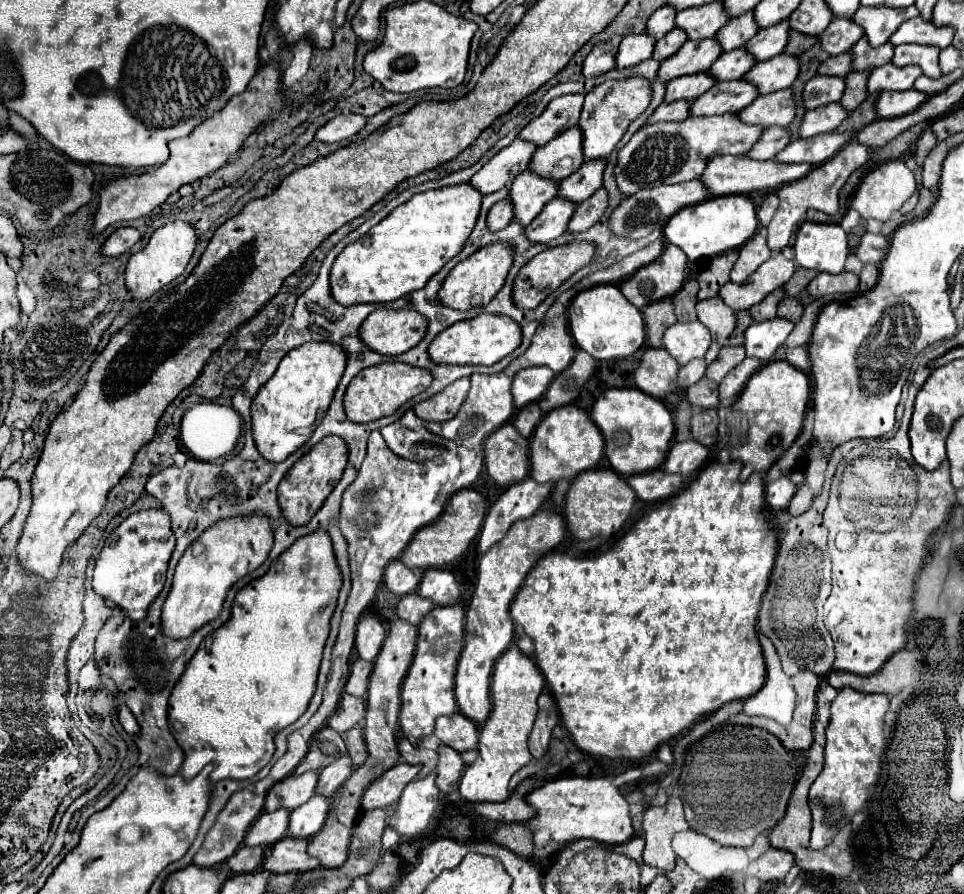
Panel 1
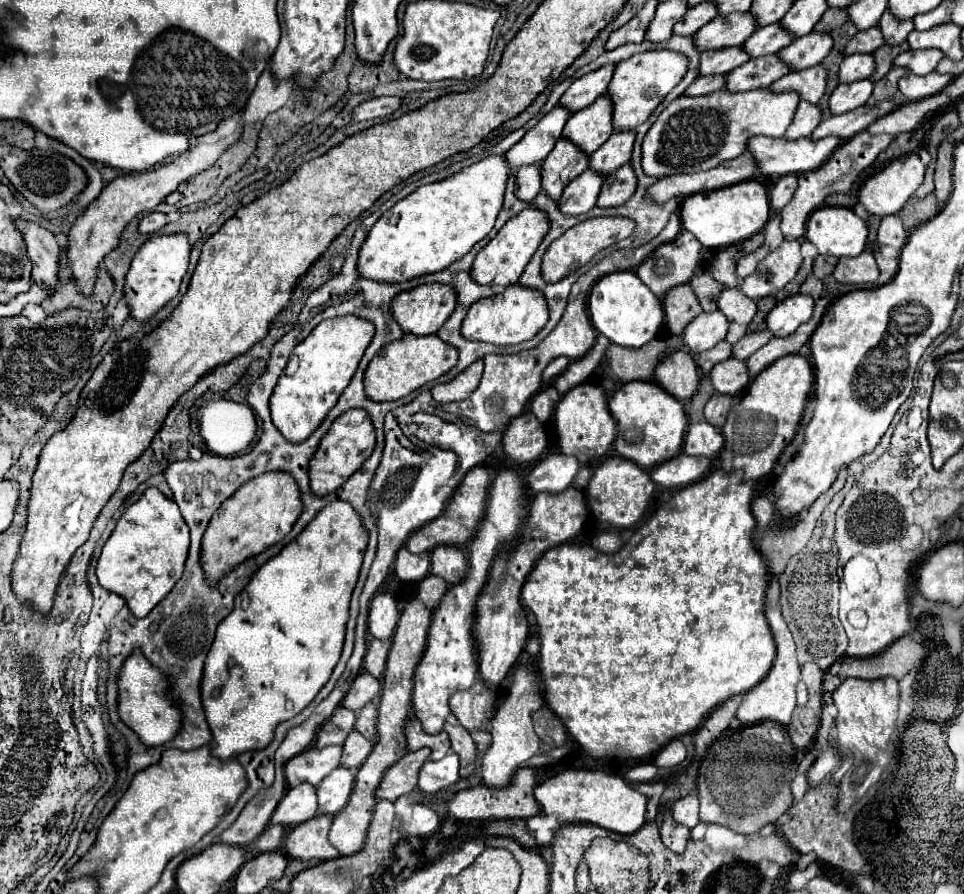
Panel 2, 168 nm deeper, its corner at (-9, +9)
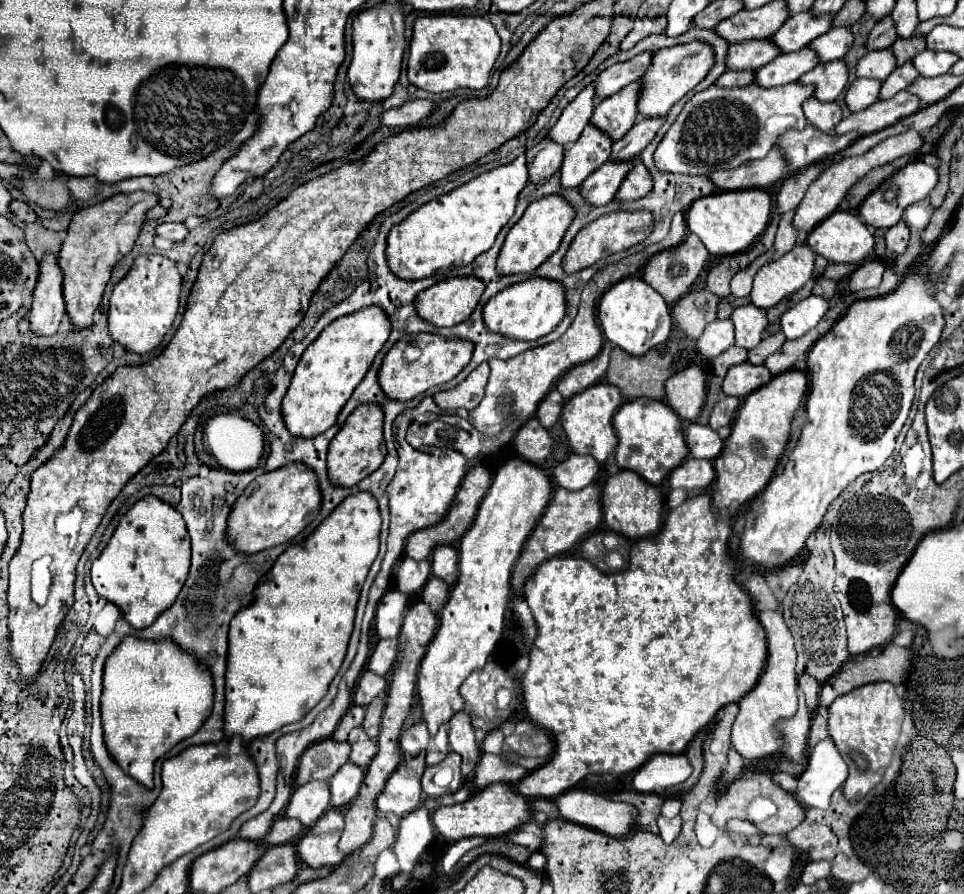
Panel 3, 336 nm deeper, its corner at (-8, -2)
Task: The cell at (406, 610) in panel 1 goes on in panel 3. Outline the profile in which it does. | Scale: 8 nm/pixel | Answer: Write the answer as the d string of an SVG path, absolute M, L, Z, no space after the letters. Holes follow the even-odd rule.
M432 576L422 590L422 600L432 608L432 612L438 614L448 600L448 592L450 592L450 586L446 582L442 582L440 578Z

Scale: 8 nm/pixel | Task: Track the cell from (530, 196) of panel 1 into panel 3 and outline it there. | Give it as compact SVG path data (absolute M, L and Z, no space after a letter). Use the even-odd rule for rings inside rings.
M588 124L582 136L566 148L564 162L560 168L560 178L564 188L580 186L596 168L600 168L612 152L614 140L598 130L594 124Z

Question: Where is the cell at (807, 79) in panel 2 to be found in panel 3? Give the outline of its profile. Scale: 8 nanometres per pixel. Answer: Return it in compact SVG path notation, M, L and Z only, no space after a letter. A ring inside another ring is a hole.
M844 58L832 60L832 62L822 62L810 72L806 72L798 82L804 84L814 84L816 92L814 96L820 102L832 102L838 98L838 94L844 90L848 84L848 66Z

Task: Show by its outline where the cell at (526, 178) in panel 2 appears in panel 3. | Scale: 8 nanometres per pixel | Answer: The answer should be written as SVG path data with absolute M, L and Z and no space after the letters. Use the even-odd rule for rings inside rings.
M544 138L526 152L526 158L528 158L530 182L540 184L560 170L564 158L564 146L554 142L552 138Z

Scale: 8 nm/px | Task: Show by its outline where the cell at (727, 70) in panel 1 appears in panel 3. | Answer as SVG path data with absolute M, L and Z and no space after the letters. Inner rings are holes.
M808 8L800 14L790 16L788 22L784 22L784 26L778 30L778 34L772 36L772 40L776 42L776 46L782 52L796 52L796 50L808 46L820 34L824 34L832 26L834 16L836 14L816 16L812 12L812 8Z

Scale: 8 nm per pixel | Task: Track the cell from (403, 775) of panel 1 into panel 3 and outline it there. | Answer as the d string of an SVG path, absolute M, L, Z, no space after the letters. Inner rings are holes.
M424 752L402 760L378 796L376 808L380 812L394 812L400 818L416 810L420 806L420 778L424 768Z

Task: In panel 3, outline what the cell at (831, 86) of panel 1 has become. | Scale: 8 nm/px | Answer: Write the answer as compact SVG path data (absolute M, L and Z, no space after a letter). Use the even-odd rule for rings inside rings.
M890 48L884 50L872 50L868 52L856 66L856 76L864 78L876 78L876 80L886 80L890 72L896 68L896 56Z

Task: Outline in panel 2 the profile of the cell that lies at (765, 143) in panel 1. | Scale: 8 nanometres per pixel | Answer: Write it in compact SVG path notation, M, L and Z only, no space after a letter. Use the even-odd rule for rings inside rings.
M799 101L797 111L795 111L795 117L793 117L789 129L785 131L783 139L795 141L795 139L809 137L811 131L819 125L819 119L821 119L821 111L819 111L817 105L809 105L805 101Z

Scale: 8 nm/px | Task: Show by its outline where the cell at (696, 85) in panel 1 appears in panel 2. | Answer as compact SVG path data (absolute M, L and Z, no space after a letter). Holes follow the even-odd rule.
M727 47L725 51L705 51L699 59L699 75L727 75L735 67L749 61L741 47Z

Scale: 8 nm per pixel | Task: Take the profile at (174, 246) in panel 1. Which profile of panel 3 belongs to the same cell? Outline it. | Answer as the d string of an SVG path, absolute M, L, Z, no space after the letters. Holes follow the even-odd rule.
M138 256L110 296L108 330L112 340L134 354L148 354L158 348L176 318L180 284L182 278L172 260L164 256Z

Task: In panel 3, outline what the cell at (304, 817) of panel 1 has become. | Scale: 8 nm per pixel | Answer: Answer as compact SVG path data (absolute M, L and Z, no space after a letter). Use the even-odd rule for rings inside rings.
M346 762L330 780L330 792L332 792L332 808L346 808L352 798L356 798L360 784L364 780L364 768L354 764L354 762Z

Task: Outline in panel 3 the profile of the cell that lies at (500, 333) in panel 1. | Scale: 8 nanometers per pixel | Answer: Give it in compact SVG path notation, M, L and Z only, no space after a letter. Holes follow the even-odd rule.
M528 278L526 282L512 284L498 292L484 306L484 322L492 332L516 338L516 340L534 340L550 334L566 314L566 288L548 278Z

